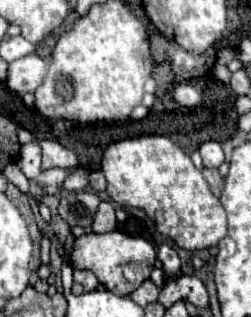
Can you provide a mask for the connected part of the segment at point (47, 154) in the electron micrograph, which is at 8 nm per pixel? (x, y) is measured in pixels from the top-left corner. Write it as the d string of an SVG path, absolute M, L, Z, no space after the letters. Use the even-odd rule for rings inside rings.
M40 142L42 146L42 168L76 168L78 158L58 142Z

